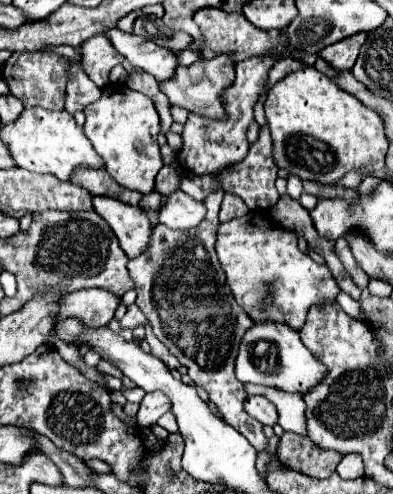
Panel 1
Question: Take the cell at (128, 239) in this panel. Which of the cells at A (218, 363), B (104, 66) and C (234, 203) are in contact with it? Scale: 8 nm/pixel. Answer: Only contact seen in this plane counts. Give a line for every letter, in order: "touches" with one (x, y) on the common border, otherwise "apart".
A: touches (147, 248)
B: apart
C: apart

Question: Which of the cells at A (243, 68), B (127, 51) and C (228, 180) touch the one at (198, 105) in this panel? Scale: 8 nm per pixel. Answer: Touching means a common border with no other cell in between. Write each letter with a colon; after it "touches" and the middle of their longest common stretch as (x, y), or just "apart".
A: touches (221, 101)
B: touches (172, 77)
C: apart

